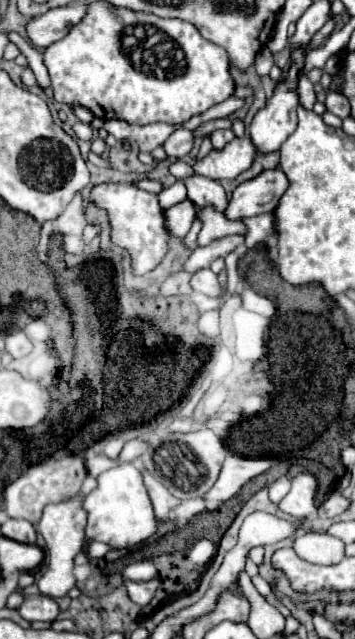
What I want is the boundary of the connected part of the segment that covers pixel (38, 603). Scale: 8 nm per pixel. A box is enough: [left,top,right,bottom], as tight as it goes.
[20,596,60,622]

